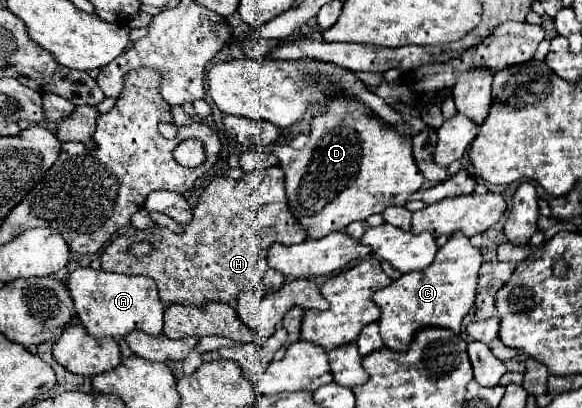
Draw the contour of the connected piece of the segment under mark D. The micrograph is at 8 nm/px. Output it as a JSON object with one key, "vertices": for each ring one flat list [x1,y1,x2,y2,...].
{"vertices":[[338,95,338,97,334,97,332,101,328,101,328,103,324,105,324,109,318,111,318,113,312,117,312,123,310,123,310,141,308,141,302,149,292,149,292,147,288,147,288,145,272,145,272,147,268,147,268,151,272,151,272,153,280,159,280,167,282,167,284,173,286,173,286,195,288,195,288,209,290,209,290,213,300,221,300,225,308,231,308,235,310,235,312,239,322,239,322,237,326,237,326,235,332,233,332,231,344,231,352,221,362,221,362,219,366,219,366,217,370,217,370,215,374,215,374,213,382,213,386,207,406,205,408,199,410,199,410,197,422,187,422,183,424,183,424,177,422,177,422,173,418,173,418,167,416,167,416,163,414,163,414,159,412,159,412,141,410,141,408,137,402,137,394,125,386,125,386,123,378,121,376,117,368,115,366,111,362,111,362,109,360,109,360,103,346,103,346,97,344,97,344,95]]}

